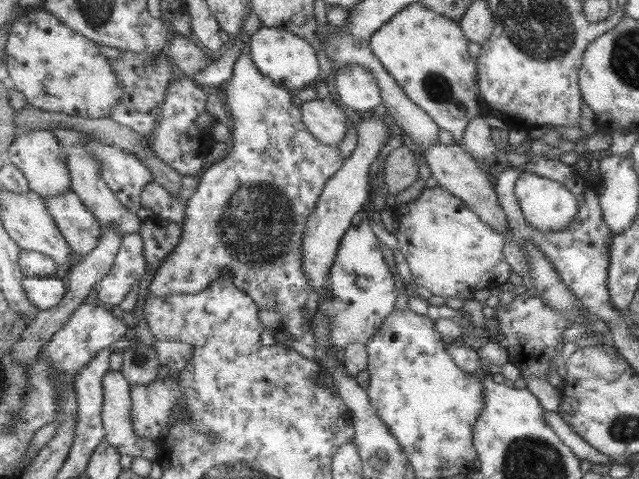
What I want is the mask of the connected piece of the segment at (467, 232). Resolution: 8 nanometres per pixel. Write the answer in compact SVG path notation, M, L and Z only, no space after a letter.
M441 185L428 188L419 199L404 203L393 210L399 225L395 236L418 286L426 286L435 296L446 300L458 298L466 301L473 299L478 291L501 287L508 282L512 271L502 253L505 238L494 228L490 228L490 225L484 224L475 212L469 209L460 197L450 193L449 189L442 188Z

